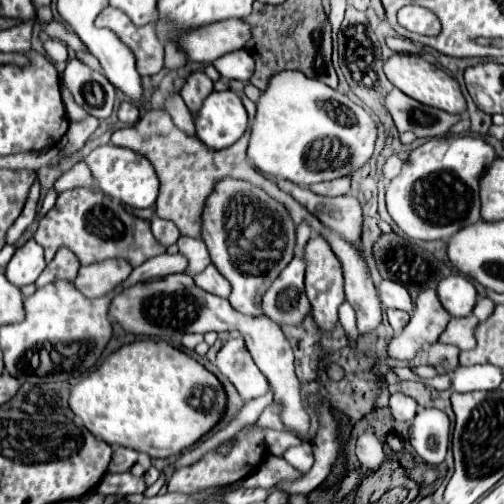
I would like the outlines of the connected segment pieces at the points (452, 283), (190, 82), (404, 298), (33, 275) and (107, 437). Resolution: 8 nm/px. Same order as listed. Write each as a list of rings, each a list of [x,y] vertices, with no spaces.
[[[452,274],[438,284],[438,298],[450,316],[464,318],[472,314],[476,288],[470,280],[466,280],[466,276]]]
[[[194,72],[188,76],[186,84],[180,90],[180,96],[184,98],[186,106],[190,110],[198,110],[200,102],[214,90],[214,82],[206,76],[206,72]]]
[[[382,280],[378,286],[378,298],[380,302],[386,306],[386,308],[398,308],[398,310],[406,310],[406,312],[412,312],[414,310],[414,304],[410,300],[410,294],[404,286],[392,282],[392,280]]]
[[[30,240],[28,244],[24,244],[14,252],[6,268],[6,278],[16,286],[26,286],[40,276],[44,266],[46,266],[46,260],[44,260],[42,246]]]
[[[140,340],[120,346],[98,368],[74,384],[68,404],[82,424],[106,444],[134,448],[136,452],[146,452],[152,458],[168,458],[192,446],[220,420],[226,406],[226,394],[218,378],[186,352],[172,348],[168,342]]]

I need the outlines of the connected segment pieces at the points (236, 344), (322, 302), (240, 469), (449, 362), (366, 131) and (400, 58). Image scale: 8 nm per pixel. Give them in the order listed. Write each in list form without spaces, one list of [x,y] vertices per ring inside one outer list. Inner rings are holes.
[[[242,336],[230,338],[220,348],[220,352],[216,354],[216,366],[236,386],[244,402],[266,394],[266,390],[270,388],[266,376],[254,364]]]
[[[316,236],[308,242],[306,246],[306,296],[310,300],[312,306],[312,318],[314,324],[322,330],[322,332],[332,332],[338,324],[338,308],[344,302],[344,280],[342,280],[342,270],[340,270],[340,262],[336,262],[336,256],[332,254],[328,242],[324,242],[324,238]]]
[[[270,404],[268,408],[264,408],[262,416],[254,422],[254,424],[248,424],[244,426],[236,436],[234,436],[234,444],[230,448],[228,454],[220,454],[218,450],[210,450],[206,452],[198,462],[194,462],[192,466],[182,466],[182,468],[176,468],[174,474],[170,476],[168,480],[168,492],[182,492],[182,494],[192,494],[192,490],[202,490],[204,486],[228,486],[228,484],[234,484],[238,480],[242,480],[244,476],[250,476],[260,460],[264,458],[266,460],[266,440],[264,440],[264,430],[270,428],[270,430],[280,430],[280,432],[290,432],[282,418],[280,418],[280,404],[276,406]],[[244,466],[246,466],[246,472],[244,472]]]
[[[432,344],[428,346],[428,364],[436,366],[438,372],[452,372],[458,366],[458,352],[454,346],[444,346],[444,344]]]
[[[284,70],[270,78],[268,88],[258,100],[258,112],[252,122],[252,136],[248,144],[248,160],[266,176],[290,180],[298,186],[310,186],[314,182],[326,182],[340,176],[350,176],[364,168],[372,158],[378,130],[370,114],[354,104],[348,96],[332,90],[320,80],[306,78],[302,72]]]
[[[394,54],[390,60],[384,62],[384,72],[386,72],[388,80],[398,90],[402,90],[410,98],[418,100],[420,104],[444,110],[444,112],[448,112],[452,116],[460,116],[460,114],[466,112],[466,100],[462,96],[460,84],[452,76],[448,76],[444,70],[436,68],[434,64],[426,62],[420,56],[414,56],[414,54]]]

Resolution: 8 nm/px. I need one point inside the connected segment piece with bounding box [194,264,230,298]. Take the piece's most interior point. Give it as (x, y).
(211, 280)

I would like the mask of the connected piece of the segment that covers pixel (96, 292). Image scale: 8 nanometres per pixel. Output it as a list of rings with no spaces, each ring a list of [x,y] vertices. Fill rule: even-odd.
[[[98,262],[92,266],[82,266],[78,270],[74,286],[86,298],[100,298],[124,282],[130,272],[132,268],[126,262]]]

